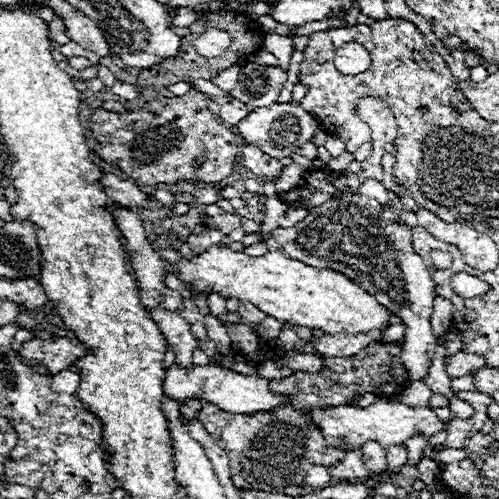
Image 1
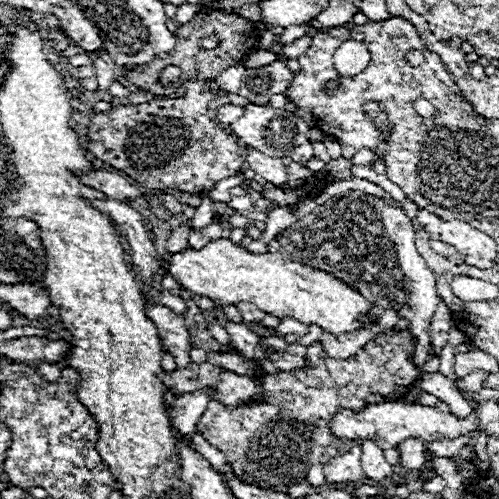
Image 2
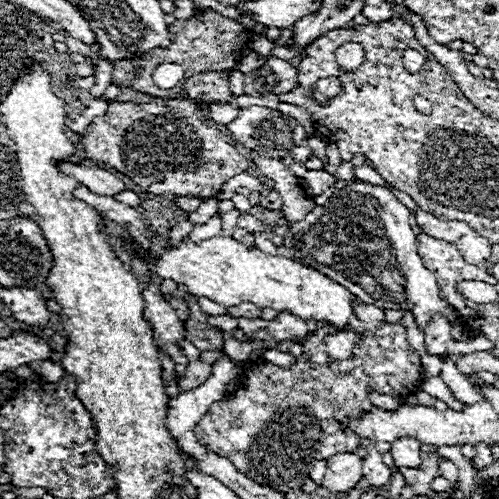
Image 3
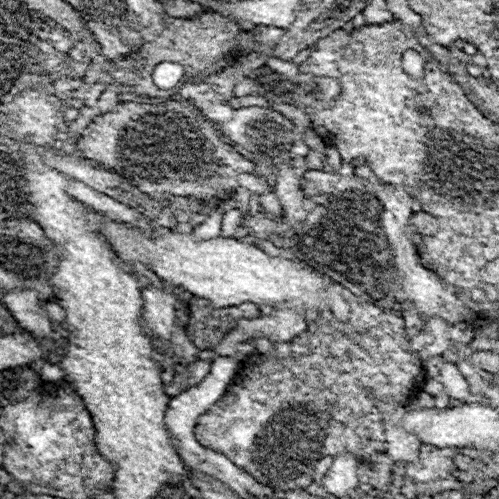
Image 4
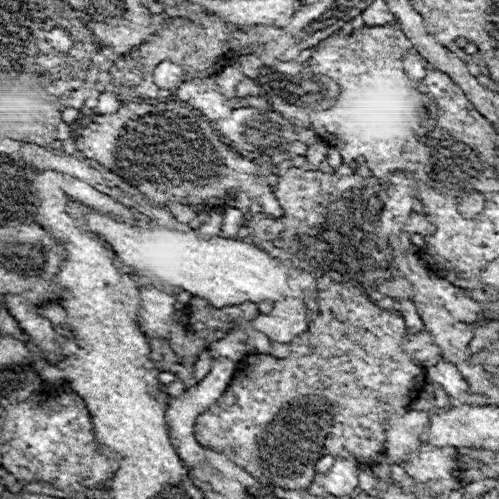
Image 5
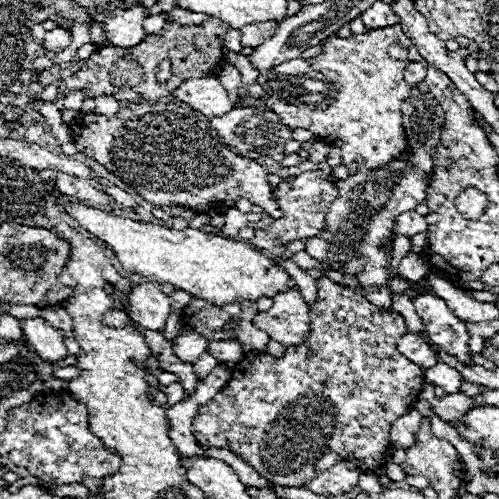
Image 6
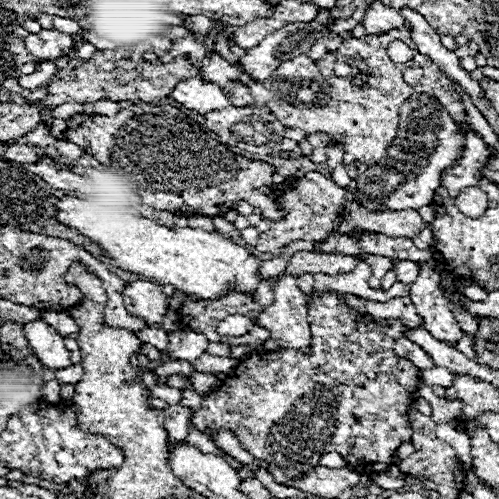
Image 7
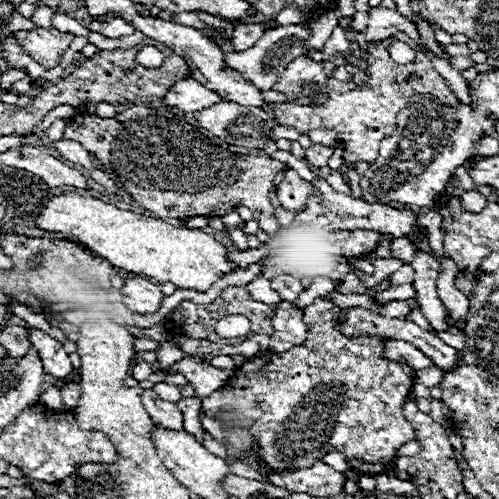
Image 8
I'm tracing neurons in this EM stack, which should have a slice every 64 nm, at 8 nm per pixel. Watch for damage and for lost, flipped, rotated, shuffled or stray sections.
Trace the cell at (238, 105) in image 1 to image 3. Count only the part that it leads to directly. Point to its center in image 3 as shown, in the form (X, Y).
(222, 113)

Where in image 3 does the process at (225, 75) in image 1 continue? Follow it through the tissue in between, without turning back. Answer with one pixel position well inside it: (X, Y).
(237, 81)

